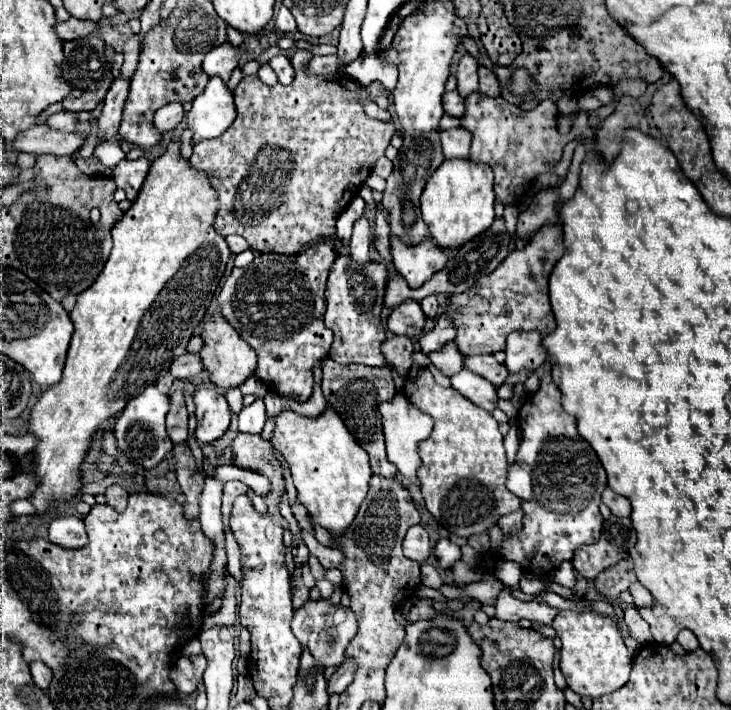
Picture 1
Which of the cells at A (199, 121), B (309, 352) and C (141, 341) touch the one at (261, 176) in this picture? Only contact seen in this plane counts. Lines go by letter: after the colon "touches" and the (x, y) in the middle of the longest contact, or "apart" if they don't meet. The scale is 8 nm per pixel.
A: touches (227, 127)
B: touches (300, 248)
C: touches (217, 194)

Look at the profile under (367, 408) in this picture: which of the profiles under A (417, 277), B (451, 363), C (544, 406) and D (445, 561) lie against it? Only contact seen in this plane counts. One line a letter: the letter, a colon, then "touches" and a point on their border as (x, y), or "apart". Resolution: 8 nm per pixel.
A: apart
B: apart
C: apart
D: apart

